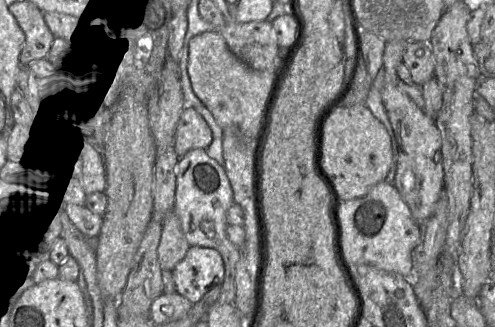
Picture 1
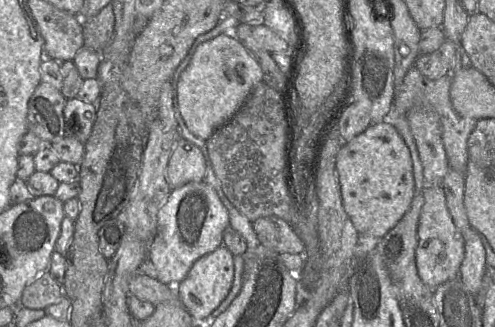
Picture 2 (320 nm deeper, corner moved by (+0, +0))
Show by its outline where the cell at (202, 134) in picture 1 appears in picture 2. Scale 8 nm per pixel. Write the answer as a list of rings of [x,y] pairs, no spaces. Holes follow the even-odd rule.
[[[180,137],[169,157],[166,177],[171,190],[190,182],[204,181],[206,162],[202,151]]]

